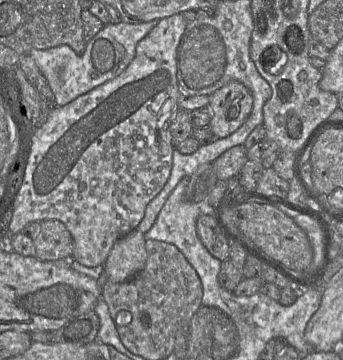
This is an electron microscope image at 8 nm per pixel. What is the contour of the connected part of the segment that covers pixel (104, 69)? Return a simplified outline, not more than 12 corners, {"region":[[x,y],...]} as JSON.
{"region":[[159,20],[106,24],[82,54],[29,55],[57,106],[119,76]]}

